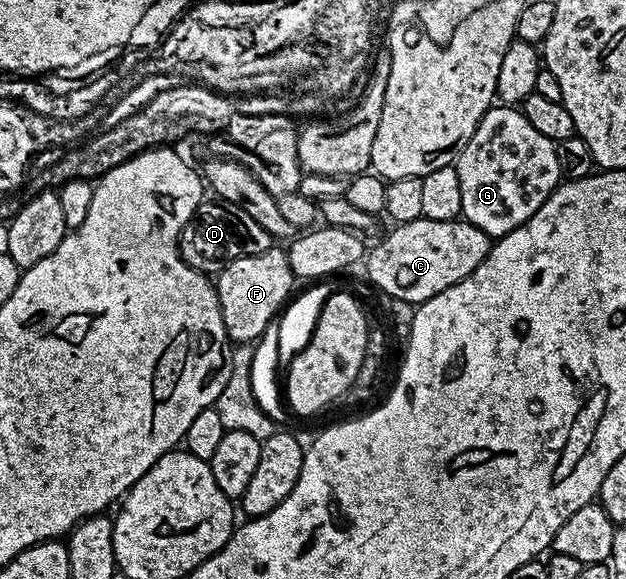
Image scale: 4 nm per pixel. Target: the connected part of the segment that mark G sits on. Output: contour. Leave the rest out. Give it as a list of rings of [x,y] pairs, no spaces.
[[[494,104],[479,120],[471,140],[462,148],[456,160],[459,172],[459,188],[463,195],[461,218],[482,230],[491,240],[505,235],[525,224],[535,212],[553,195],[562,181],[557,147],[547,136],[542,136],[536,128],[531,128],[531,120],[520,109],[509,104]]]

